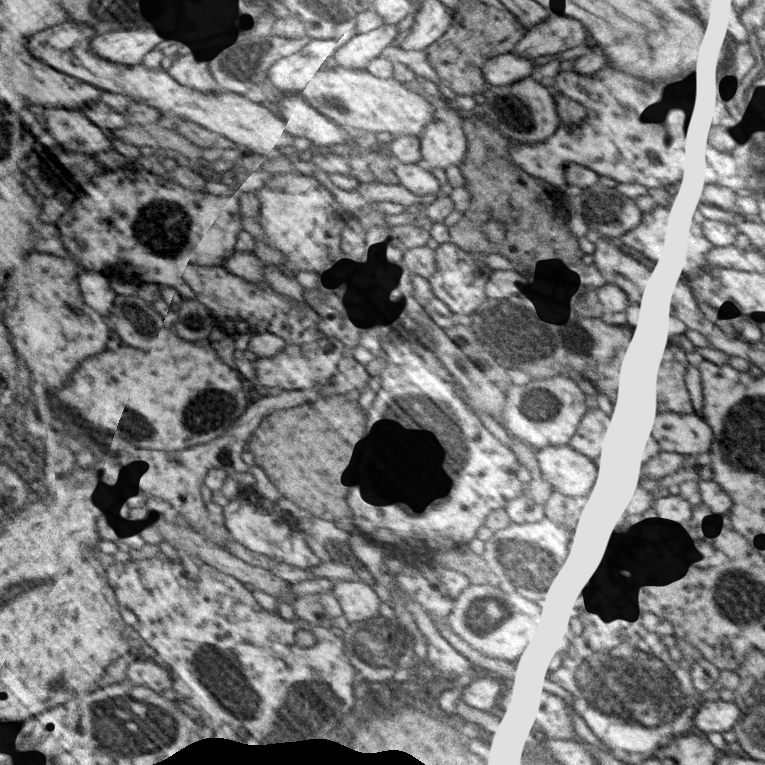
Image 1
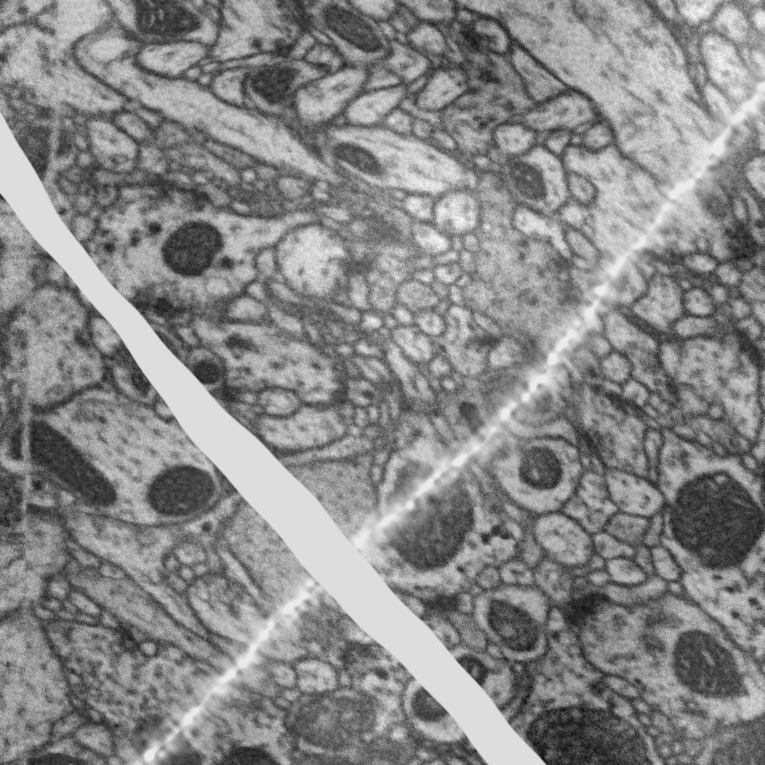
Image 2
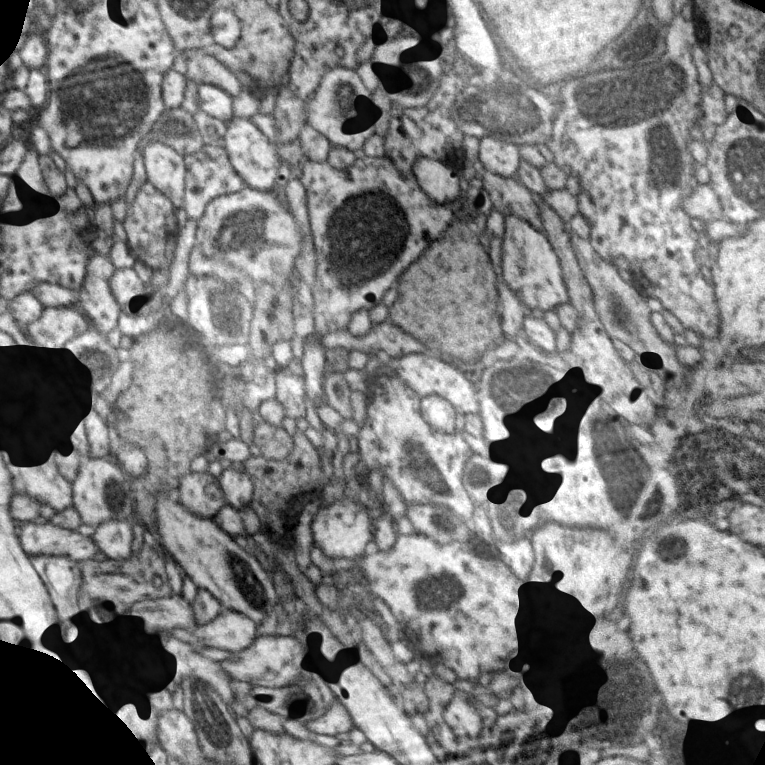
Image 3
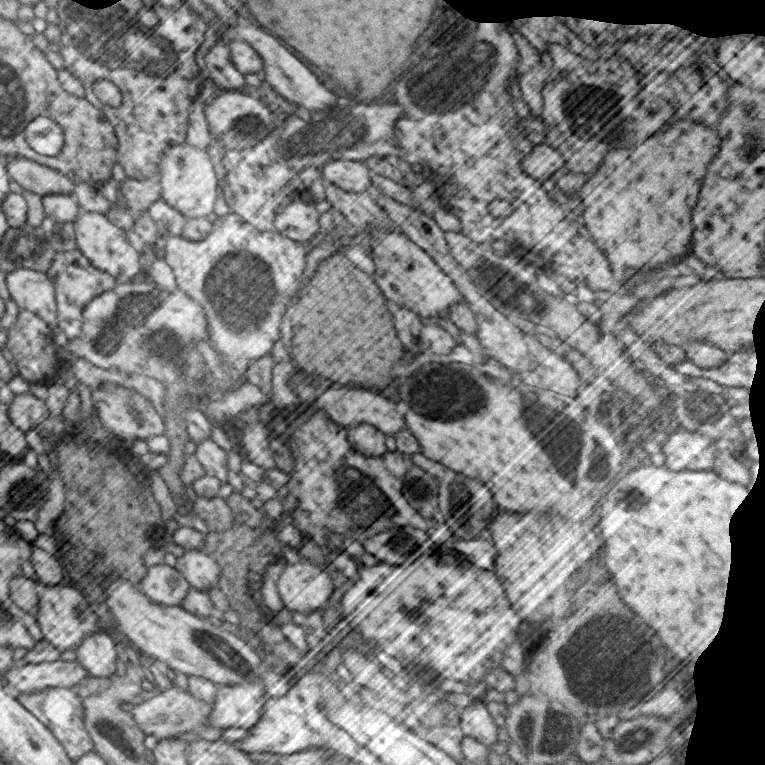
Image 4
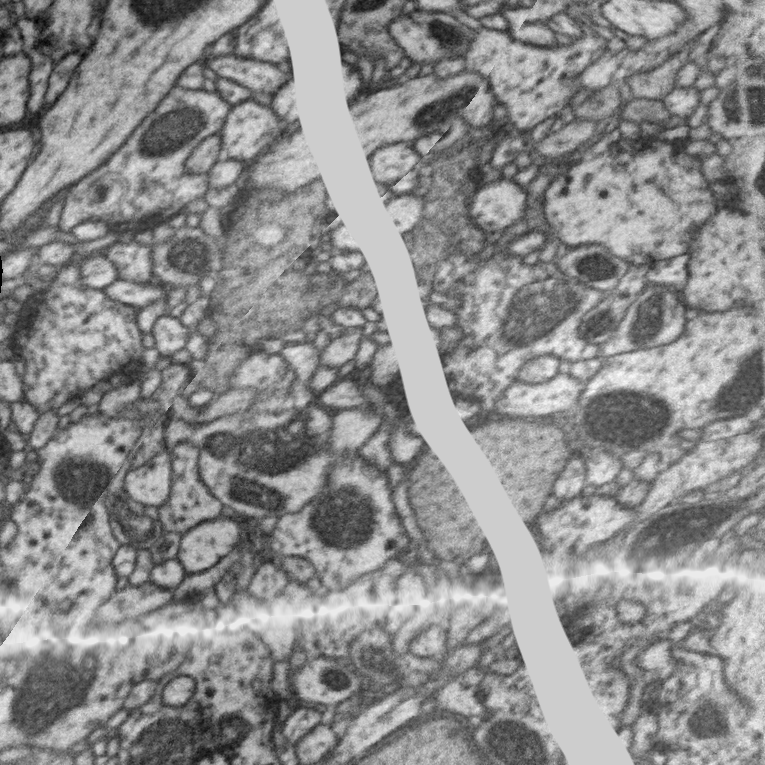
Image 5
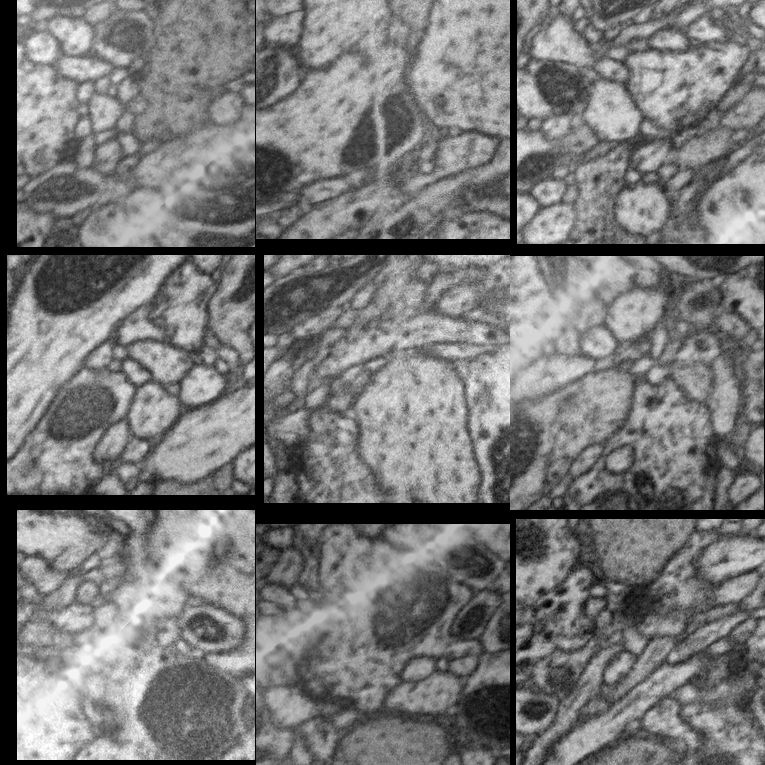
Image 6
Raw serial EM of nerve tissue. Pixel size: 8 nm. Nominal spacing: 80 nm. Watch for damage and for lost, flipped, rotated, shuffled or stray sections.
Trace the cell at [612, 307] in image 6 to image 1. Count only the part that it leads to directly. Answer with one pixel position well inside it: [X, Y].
[570, 471]

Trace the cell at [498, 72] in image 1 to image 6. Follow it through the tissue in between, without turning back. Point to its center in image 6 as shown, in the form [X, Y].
[200, 385]

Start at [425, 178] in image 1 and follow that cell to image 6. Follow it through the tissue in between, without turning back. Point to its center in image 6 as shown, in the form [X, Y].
[549, 227]

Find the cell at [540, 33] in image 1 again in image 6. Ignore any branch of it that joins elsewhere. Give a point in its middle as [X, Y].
[166, 364]

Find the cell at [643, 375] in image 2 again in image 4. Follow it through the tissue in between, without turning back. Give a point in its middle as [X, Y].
[10, 441]

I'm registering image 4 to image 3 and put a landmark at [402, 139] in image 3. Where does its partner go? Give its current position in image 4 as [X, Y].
[247, 189]

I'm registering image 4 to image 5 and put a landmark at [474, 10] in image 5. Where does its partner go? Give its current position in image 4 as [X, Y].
[221, 742]

